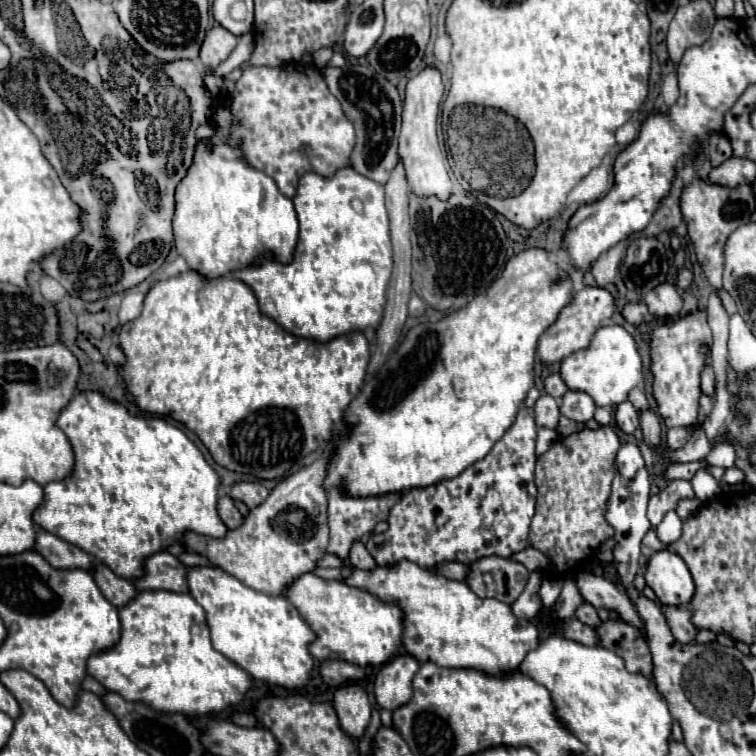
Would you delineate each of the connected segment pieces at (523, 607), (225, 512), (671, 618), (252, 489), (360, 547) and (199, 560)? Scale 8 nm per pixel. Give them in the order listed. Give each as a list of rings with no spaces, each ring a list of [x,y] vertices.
[[[533,571],[531,577],[529,577],[527,587],[519,595],[519,599],[511,605],[511,609],[517,617],[521,617],[521,619],[539,617],[539,613],[543,609],[543,603],[541,603],[541,597],[539,597],[539,587],[541,587],[541,573]]]
[[[223,495],[223,497],[219,499],[219,515],[221,515],[221,519],[227,523],[229,529],[241,527],[243,519],[245,519],[245,517],[241,515],[241,511],[233,505],[233,499],[227,497],[227,495]]]
[[[679,605],[679,607],[663,607],[665,611],[665,619],[675,635],[677,641],[681,643],[693,643],[697,629],[691,623],[691,611],[687,605]]]
[[[235,483],[231,487],[231,497],[233,499],[241,499],[249,509],[255,509],[257,505],[261,505],[267,499],[269,491],[261,485],[261,483]]]
[[[355,543],[353,547],[351,547],[351,555],[349,555],[349,561],[357,567],[357,569],[363,569],[363,571],[371,571],[371,569],[375,569],[377,567],[377,563],[375,563],[375,559],[367,553],[367,549],[365,549],[365,545],[363,543]]]
[[[185,553],[179,557],[185,565],[189,567],[201,567],[201,565],[209,565],[209,567],[215,567],[207,557],[201,557],[201,555],[195,555],[195,553]]]

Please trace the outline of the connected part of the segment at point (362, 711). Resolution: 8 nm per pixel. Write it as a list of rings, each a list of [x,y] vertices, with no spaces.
[[[349,683],[335,691],[333,703],[341,727],[355,739],[365,737],[367,725],[371,721],[371,705],[367,693],[357,683]]]

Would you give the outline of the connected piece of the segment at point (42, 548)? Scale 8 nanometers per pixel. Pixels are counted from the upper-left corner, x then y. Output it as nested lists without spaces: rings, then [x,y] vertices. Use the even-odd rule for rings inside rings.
[[[39,531],[35,551],[43,555],[55,569],[95,569],[95,559],[91,555],[47,531]]]

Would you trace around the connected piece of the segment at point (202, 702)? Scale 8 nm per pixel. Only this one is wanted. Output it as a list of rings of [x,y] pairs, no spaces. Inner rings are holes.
[[[143,591],[129,605],[119,609],[119,617],[123,619],[123,639],[119,639],[119,647],[115,647],[115,651],[107,651],[107,655],[95,655],[95,659],[87,663],[89,675],[109,691],[131,701],[147,703],[155,711],[183,713],[187,717],[201,719],[243,701],[247,691],[253,687],[253,677],[247,671],[213,649],[205,611],[189,593]]]

